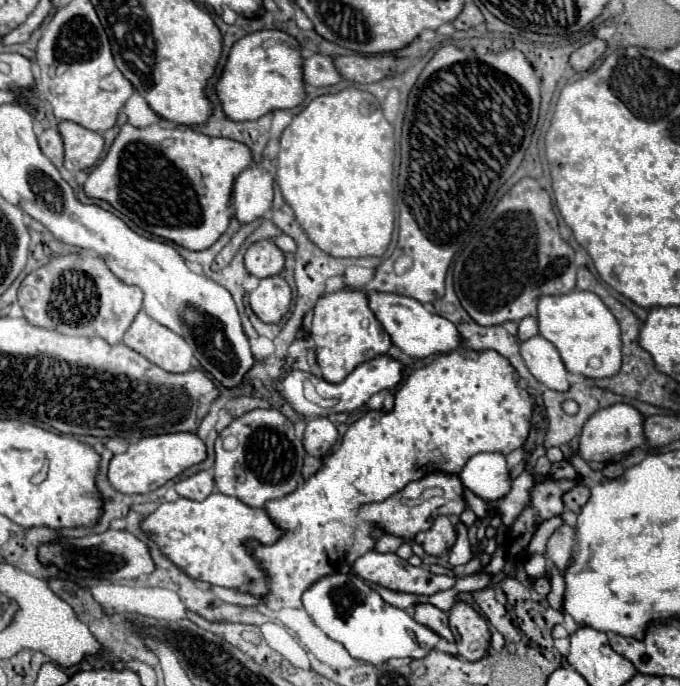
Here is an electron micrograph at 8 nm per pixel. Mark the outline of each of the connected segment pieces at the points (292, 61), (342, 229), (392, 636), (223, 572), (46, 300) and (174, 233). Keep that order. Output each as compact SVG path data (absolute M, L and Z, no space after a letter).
M260 30L240 38L228 54L222 74L214 84L214 92L222 104L224 116L234 122L258 120L272 110L298 106L304 100L302 56L298 42L282 30Z
M348 86L336 94L324 94L314 98L280 136L278 172L276 182L284 200L294 210L298 224L308 238L320 246L326 254L336 258L362 258L382 256L394 230L394 198L392 198L392 174L394 174L394 128L384 118L378 100L354 86Z
M328 574L316 580L304 594L302 606L314 624L332 640L340 642L356 660L382 664L390 658L424 658L440 640L440 636L418 624L406 610L386 604L356 574Z
M220 492L210 494L206 500L196 502L196 500L188 500L188 498L178 498L176 502L162 502L156 512L148 514L142 524L140 524L142 532L148 532L148 536L160 546L162 554L174 562L178 568L182 568L188 576L216 584L216 586L224 586L224 588L232 588L238 592L248 592L254 598L262 596L268 592L266 582L264 582L264 574L258 568L258 562L248 554L244 540L246 538L256 538L262 544L274 544L284 532L268 518L266 510L262 508L250 508L244 502L240 502L234 496L226 496Z
M78 252L58 256L30 272L18 288L18 302L24 318L34 326L66 336L98 336L108 344L118 344L142 308L142 290L120 282L98 256Z
M124 124L106 158L90 172L84 184L84 192L90 198L110 202L118 212L132 218L142 230L154 236L172 240L188 250L206 250L228 228L232 218L230 194L234 180L250 164L250 148L230 138L206 136L192 128L162 128L162 124L150 124L146 128L134 128L132 124Z

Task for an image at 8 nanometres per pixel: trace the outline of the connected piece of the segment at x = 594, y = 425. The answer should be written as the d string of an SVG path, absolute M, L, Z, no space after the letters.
M614 404L604 410L598 410L584 424L584 430L578 440L578 456L590 464L604 464L620 454L640 448L644 444L642 424L644 424L644 416L630 404Z

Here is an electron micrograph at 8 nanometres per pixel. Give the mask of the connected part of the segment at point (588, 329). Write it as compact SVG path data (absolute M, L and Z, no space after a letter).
M572 290L562 296L540 298L538 330L558 349L568 372L582 374L586 378L608 378L618 374L622 364L620 326L596 294Z

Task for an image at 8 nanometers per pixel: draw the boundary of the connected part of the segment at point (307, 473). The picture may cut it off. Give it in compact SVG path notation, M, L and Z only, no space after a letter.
M306 456L304 458L304 468L302 468L302 476L304 480L308 480L312 474L316 474L316 470L322 466L322 460L320 458L312 458L312 456Z

